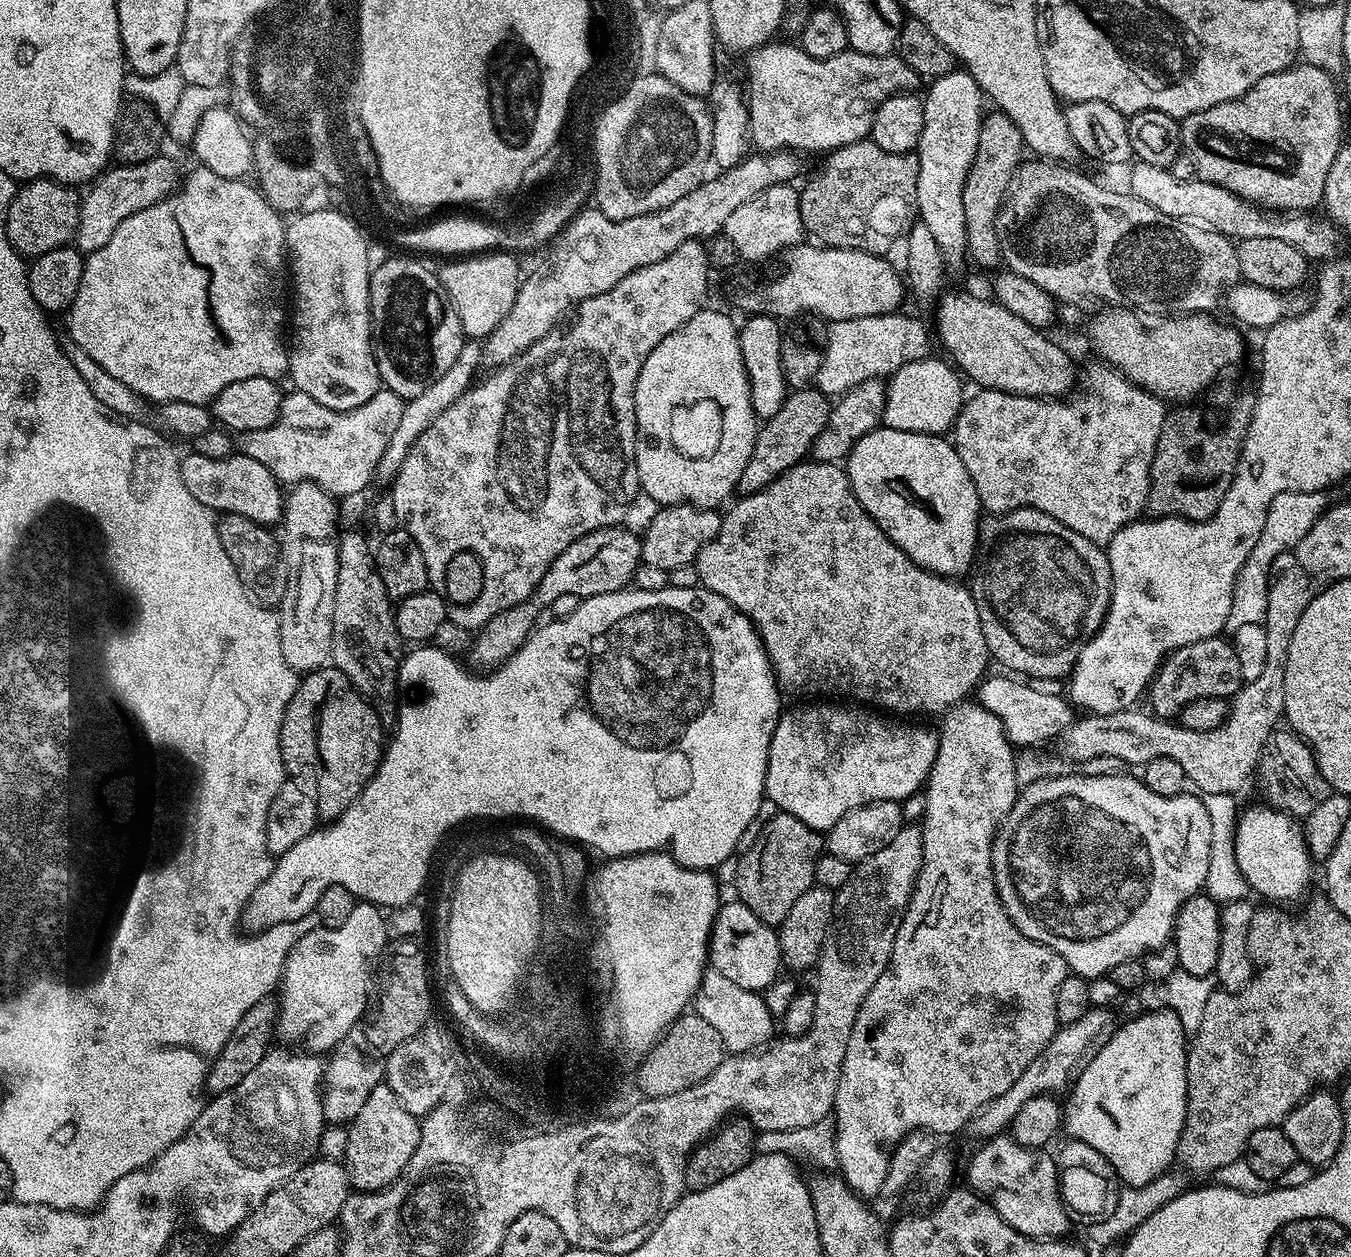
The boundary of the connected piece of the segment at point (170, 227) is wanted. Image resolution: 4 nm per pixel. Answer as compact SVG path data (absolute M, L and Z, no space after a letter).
M196 166L192 173L183 177L179 189L167 196L162 202L158 202L154 206L150 206L146 210L138 210L138 214L130 214L130 218L126 218L126 222L122 222L122 226L118 226L118 230L114 230L114 235L110 237L110 242L106 242L106 246L102 246L102 250L94 250L87 253L84 269L82 270L82 282L78 286L78 294L74 298L72 307L67 313L68 333L67 335L82 350L86 350L86 354L90 354L90 358L94 358L94 362L98 362L98 366L102 366L102 370L106 370L106 374L119 378L121 382L126 382L126 386L130 386L130 390L134 390L138 395L143 396L145 401L153 402L157 405L169 404L170 402L194 402L205 406L211 405L212 399L218 394L222 394L222 390L226 386L231 386L234 382L242 382L248 378L266 378L274 381L281 379L288 370L288 350L289 345L286 343L286 308L284 312L284 284L286 288L286 249L284 246L284 230L285 221L282 219L281 213L270 206L270 202L260 192L259 187L248 185L247 179L241 178L231 180L230 178L222 178L222 174L214 174L214 170L203 166Z

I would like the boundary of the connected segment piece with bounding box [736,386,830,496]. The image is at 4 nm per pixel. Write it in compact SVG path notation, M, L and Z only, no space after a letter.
M819 387L798 388L789 391L786 402L782 402L782 410L774 414L774 418L763 421L759 425L754 442L754 450L750 454L750 462L746 462L746 470L742 470L742 478L736 484L736 492L740 496L749 496L774 482L796 464L801 463L811 453L812 444L822 434L828 421L830 400Z

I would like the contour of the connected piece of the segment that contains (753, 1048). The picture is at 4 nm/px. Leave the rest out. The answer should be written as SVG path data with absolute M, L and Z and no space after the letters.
M705 971L700 988L696 991L694 1012L695 1015L706 1018L706 1022L710 1022L710 1026L714 1026L714 1030L722 1034L722 1042L729 1053L752 1054L763 1049L773 1039L774 1018L766 1006L763 995L742 990L742 986L730 982L730 978L726 978L726 974L721 972Z

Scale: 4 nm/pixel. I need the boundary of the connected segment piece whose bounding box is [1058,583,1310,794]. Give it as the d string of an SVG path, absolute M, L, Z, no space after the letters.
M1273 583L1268 589L1268 605L1266 606L1266 618L1263 625L1266 630L1266 666L1262 670L1262 674L1258 674L1258 678L1247 681L1241 687L1240 691L1230 700L1230 711L1228 717L1224 719L1214 730L1209 732L1195 732L1183 726L1177 726L1175 723L1169 722L1164 718L1157 718L1155 715L1147 714L1143 716L1137 710L1125 710L1115 712L1109 716L1089 715L1088 720L1075 719L1073 724L1058 737L1058 745L1060 744L1059 755L1068 762L1074 760L1088 760L1099 758L1102 756L1114 756L1124 762L1129 762L1141 752L1144 758L1154 756L1168 756L1174 762L1178 762L1178 766L1182 766L1182 770L1188 776L1189 781L1200 787L1201 793L1209 792L1210 794L1222 794L1230 792L1239 793L1239 788L1251 777L1256 771L1256 766L1260 762L1260 751L1266 742L1266 738L1271 736L1276 724L1282 720L1284 710L1284 663L1288 657L1290 650L1290 638L1294 634L1294 630L1298 626L1298 622L1302 618L1302 614L1306 610L1310 599L1310 592L1304 588L1283 588L1282 585Z

